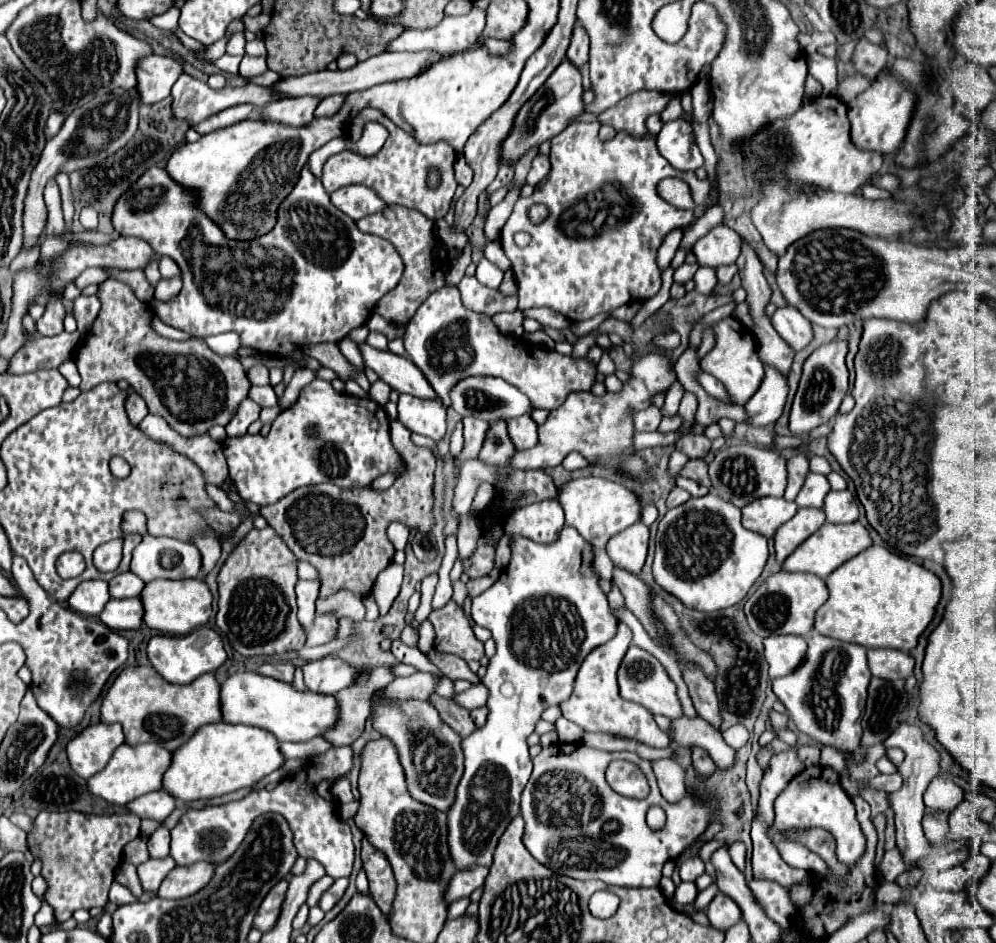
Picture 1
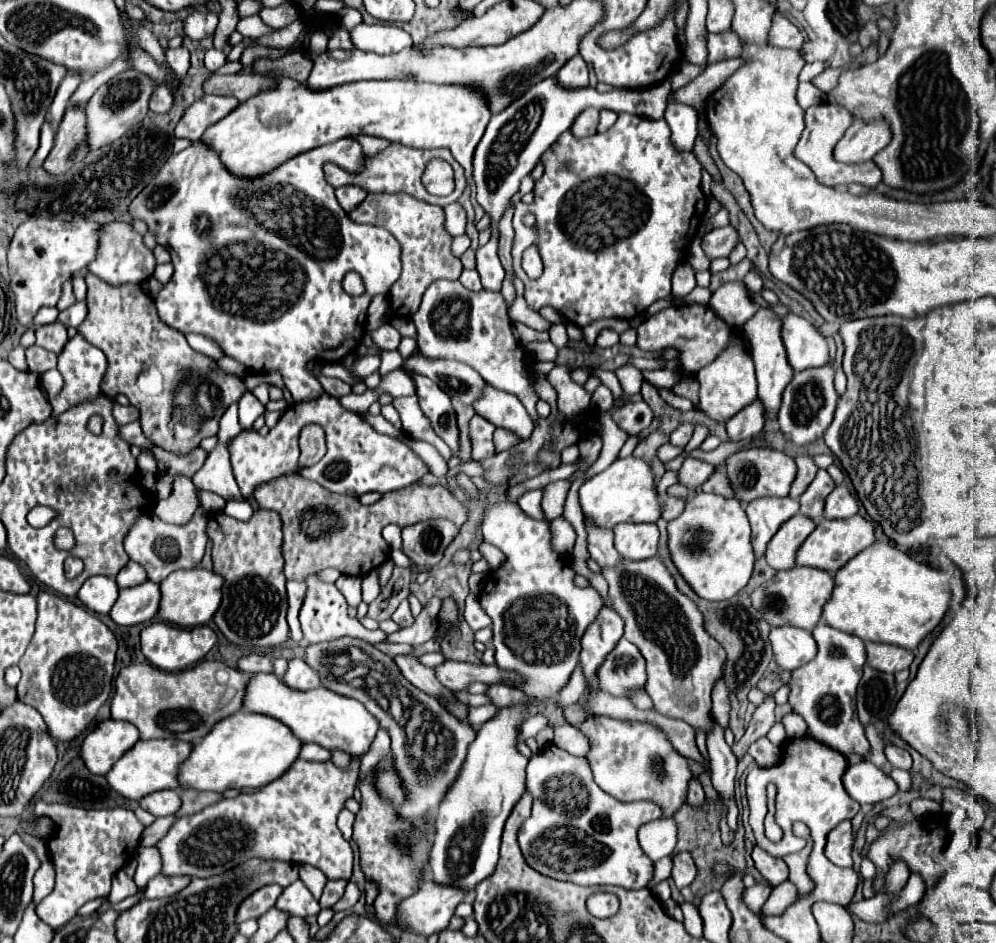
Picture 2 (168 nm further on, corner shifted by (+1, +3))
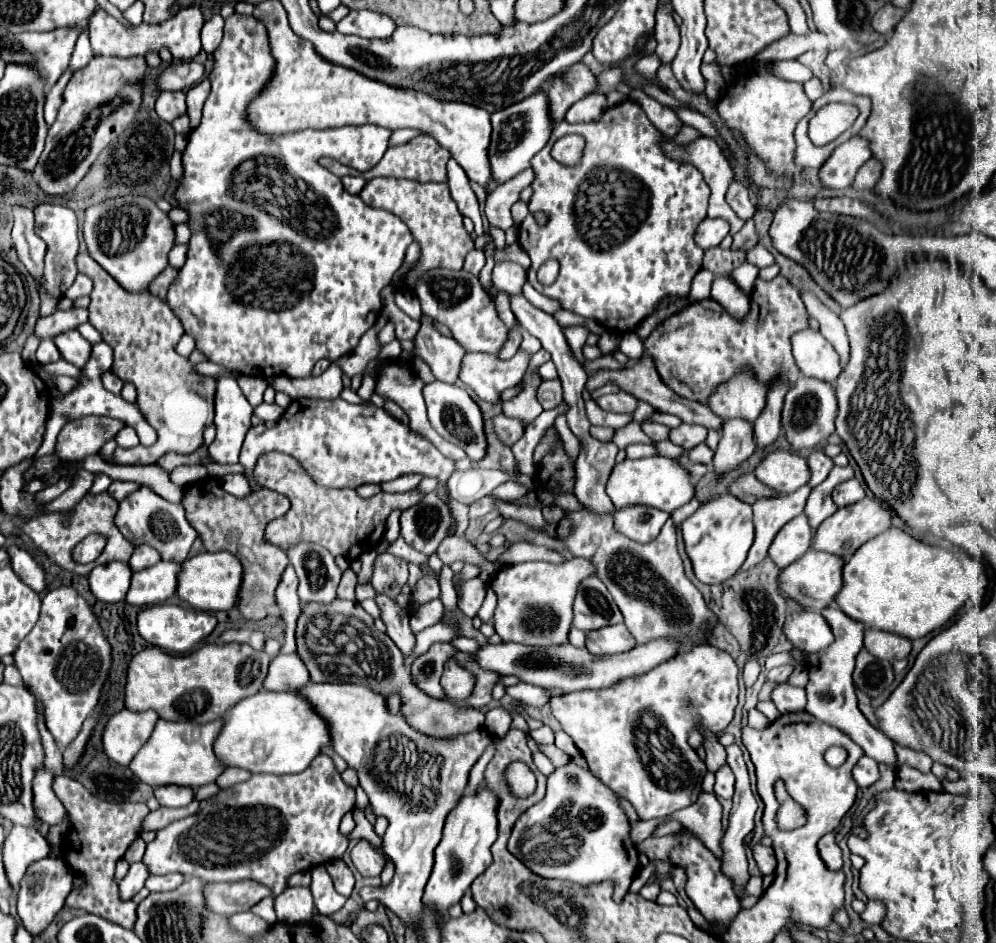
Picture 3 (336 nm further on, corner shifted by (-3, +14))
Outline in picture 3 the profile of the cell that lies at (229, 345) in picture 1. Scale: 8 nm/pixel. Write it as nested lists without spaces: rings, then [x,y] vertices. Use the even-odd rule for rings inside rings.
[[[184,334],[175,347],[176,352],[184,357],[189,357],[194,349],[195,340],[188,334]]]

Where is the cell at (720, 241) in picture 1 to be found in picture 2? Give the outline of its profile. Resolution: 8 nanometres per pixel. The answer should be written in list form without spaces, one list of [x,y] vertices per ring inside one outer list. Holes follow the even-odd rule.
[[[726,225],[726,227],[720,227],[720,229],[706,233],[702,237],[702,249],[708,259],[728,257],[734,251],[738,239],[740,239],[738,231],[732,225]]]

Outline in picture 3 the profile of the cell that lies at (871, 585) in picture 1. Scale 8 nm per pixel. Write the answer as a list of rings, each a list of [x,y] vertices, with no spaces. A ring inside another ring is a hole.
[[[890,528],[882,532],[880,536],[868,540],[866,544],[862,544],[860,550],[854,552],[854,556],[844,566],[844,586],[836,596],[836,604],[850,618],[864,622],[866,626],[876,630],[908,636],[910,640],[922,638],[932,630],[944,626],[966,600],[966,572],[960,560],[952,552],[940,546],[924,544],[900,528]]]

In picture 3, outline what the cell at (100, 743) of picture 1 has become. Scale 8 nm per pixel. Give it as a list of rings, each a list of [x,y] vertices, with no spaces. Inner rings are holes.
[[[124,708],[122,712],[114,714],[108,720],[102,736],[106,756],[122,766],[128,766],[136,752],[148,742],[158,718],[160,716],[156,714],[156,710],[132,712]]]

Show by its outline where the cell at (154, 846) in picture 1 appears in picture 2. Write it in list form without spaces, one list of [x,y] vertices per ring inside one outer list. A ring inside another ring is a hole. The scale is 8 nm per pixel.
[[[152,845],[152,847],[138,847],[136,861],[138,861],[138,867],[136,867],[134,881],[136,881],[138,887],[144,887],[150,879],[154,879],[160,873],[160,867],[162,867],[160,853],[156,851],[156,845]]]

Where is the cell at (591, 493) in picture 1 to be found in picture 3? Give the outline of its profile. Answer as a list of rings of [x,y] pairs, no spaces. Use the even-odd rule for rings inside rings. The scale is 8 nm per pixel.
[[[650,456],[640,460],[626,458],[624,462],[614,466],[606,486],[606,494],[610,496],[616,508],[644,504],[672,512],[694,498],[694,482],[690,480],[688,470],[678,462],[678,458],[664,458],[664,456]]]

